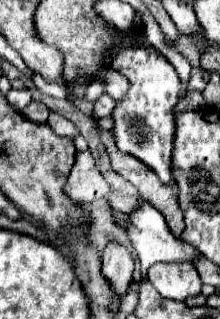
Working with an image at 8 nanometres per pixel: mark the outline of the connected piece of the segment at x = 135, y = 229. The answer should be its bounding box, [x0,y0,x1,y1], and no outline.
[125,197,199,275]

